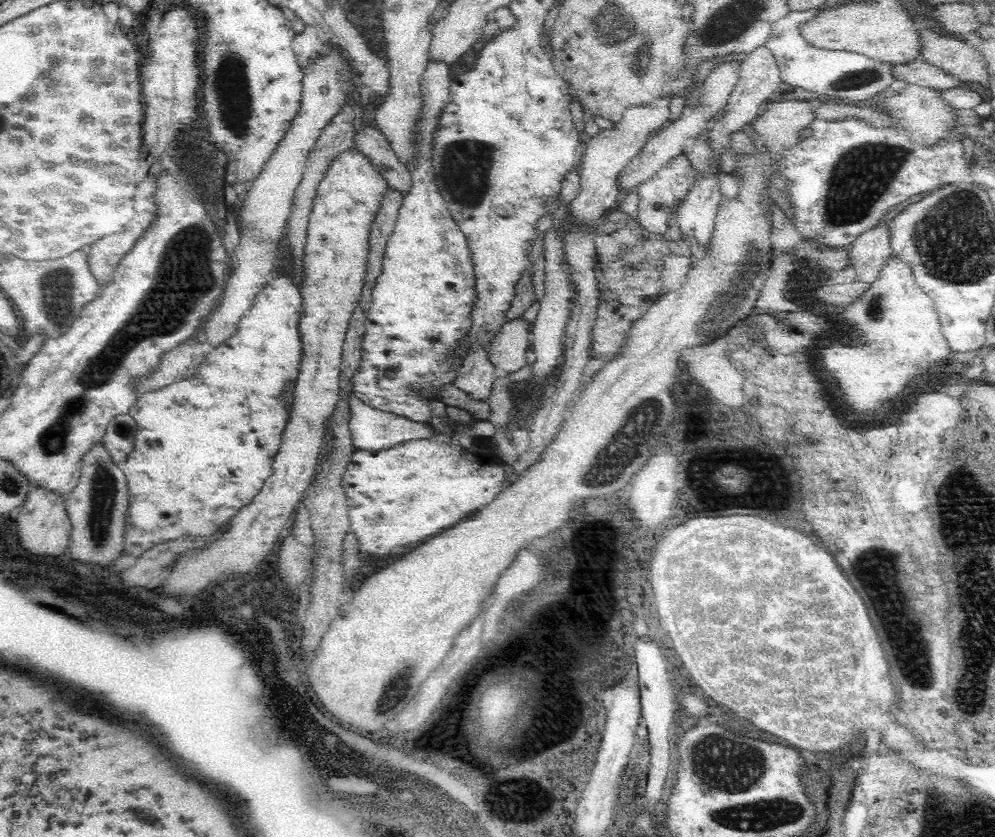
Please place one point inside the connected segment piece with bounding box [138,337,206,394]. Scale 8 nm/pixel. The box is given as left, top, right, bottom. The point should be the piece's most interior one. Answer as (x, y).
(179, 364)

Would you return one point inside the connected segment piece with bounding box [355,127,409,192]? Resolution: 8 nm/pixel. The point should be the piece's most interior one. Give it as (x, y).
(372, 145)

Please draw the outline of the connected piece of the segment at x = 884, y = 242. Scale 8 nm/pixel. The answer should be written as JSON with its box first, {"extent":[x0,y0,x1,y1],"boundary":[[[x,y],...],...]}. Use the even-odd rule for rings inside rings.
{"extent":[849,191,933,282],"boundary":[[[933,191],[921,193],[911,198],[906,204],[893,210],[886,219],[878,221],[874,228],[860,233],[850,246],[849,262],[854,264],[858,280],[874,282],[884,262],[892,254],[892,222],[897,213],[902,212],[910,203],[928,198]]]}

